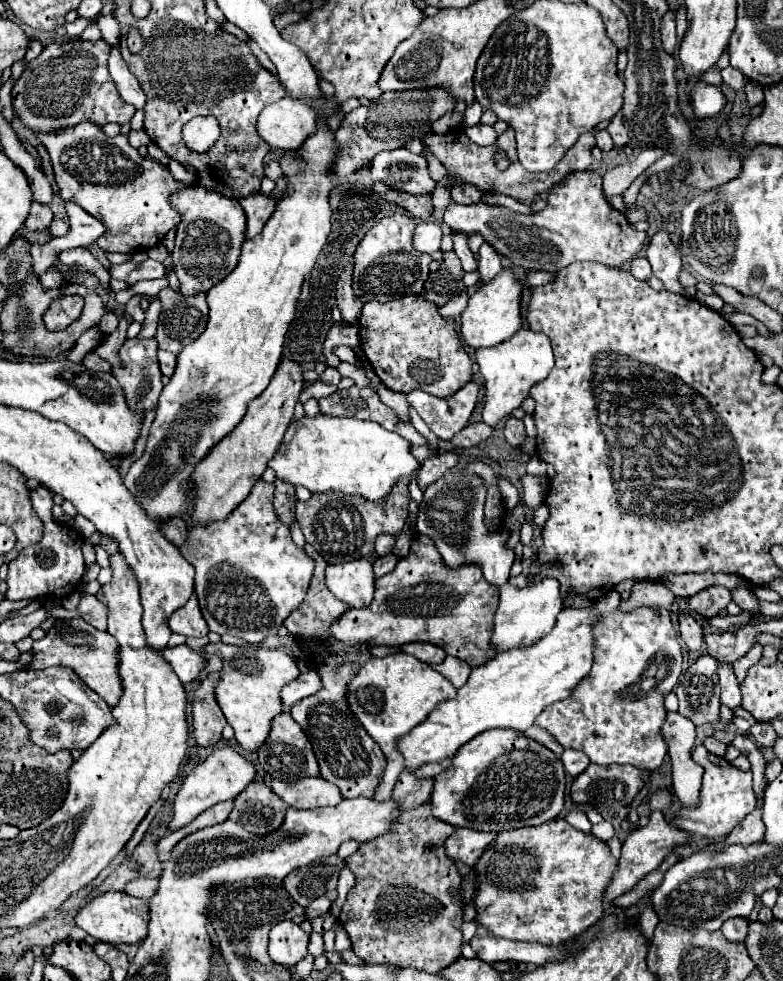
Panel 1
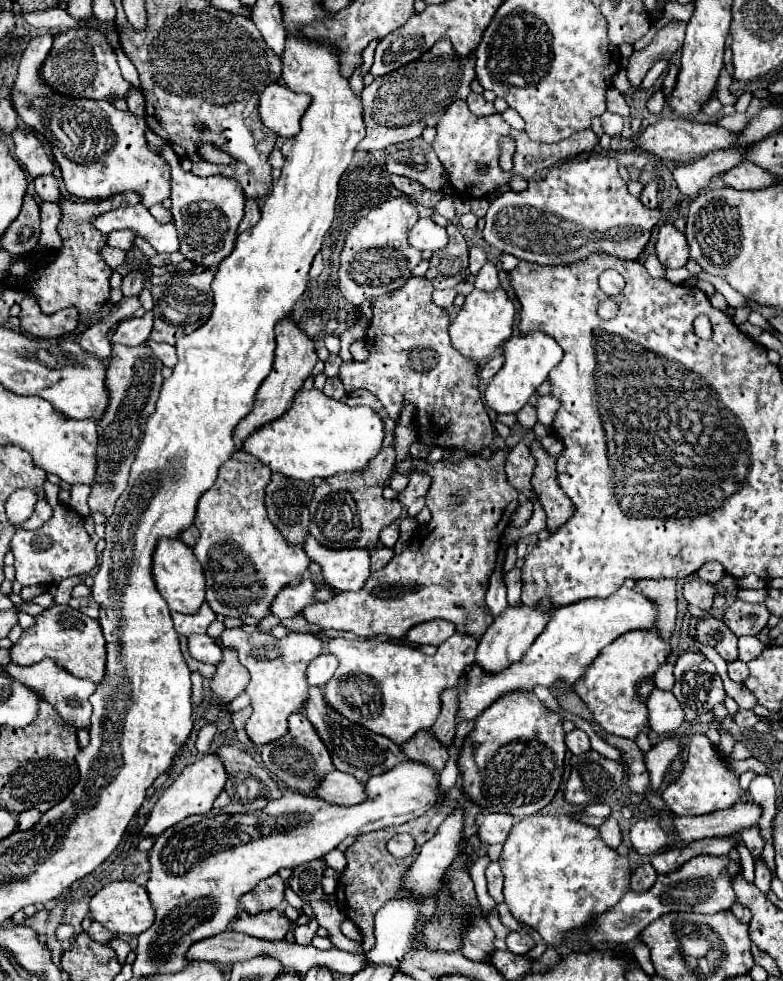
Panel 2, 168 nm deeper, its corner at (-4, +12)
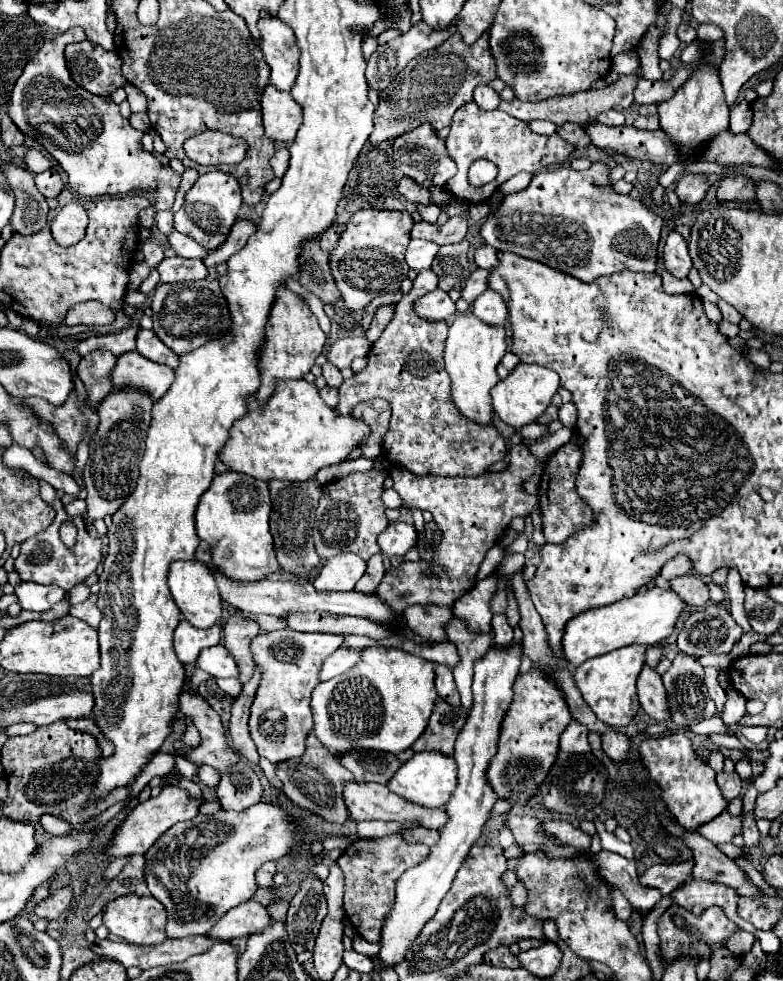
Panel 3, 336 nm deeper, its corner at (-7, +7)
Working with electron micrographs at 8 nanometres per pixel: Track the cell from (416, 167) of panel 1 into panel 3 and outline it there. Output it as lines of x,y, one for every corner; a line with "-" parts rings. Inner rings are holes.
421,125
401,137
397,137
393,141
393,159
399,167
399,171
407,177
411,177
413,181
417,181
419,185
423,185
425,189
431,187
445,187
445,183
455,175
457,167
455,163
449,159
447,151
445,151
445,143
441,139
437,139
435,131
429,125

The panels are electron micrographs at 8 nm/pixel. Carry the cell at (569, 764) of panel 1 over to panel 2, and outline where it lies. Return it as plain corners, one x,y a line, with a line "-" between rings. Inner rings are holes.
576,728
572,732
566,734
566,746
572,754
582,754
582,752
588,752
590,750
590,738
584,730

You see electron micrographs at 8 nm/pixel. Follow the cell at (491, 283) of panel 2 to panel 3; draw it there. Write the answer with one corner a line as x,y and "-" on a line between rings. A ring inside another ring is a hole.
485,289
485,293
481,293
477,301
473,301
473,313
489,325
505,325
507,305
497,291

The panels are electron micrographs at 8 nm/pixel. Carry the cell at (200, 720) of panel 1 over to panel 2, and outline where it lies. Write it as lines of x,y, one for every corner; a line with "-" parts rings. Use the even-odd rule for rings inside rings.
222,648
224,660
216,666
216,674
212,676
212,704
208,706
204,718
208,722
214,722
218,718
218,708
224,708
230,700
234,700
250,682
250,674
246,668
242,668
238,654
232,648

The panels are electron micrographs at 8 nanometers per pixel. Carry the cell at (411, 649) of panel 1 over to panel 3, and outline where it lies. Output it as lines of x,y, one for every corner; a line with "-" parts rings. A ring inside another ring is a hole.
411,605
405,609
405,621
409,623
409,629
417,633
419,637
429,637
429,641
447,641
445,637
445,625
453,617
453,607
435,607
435,605

